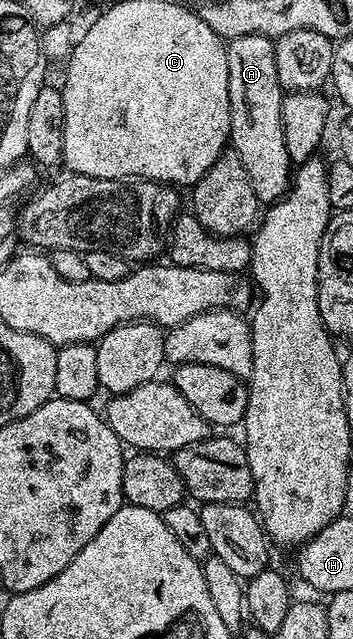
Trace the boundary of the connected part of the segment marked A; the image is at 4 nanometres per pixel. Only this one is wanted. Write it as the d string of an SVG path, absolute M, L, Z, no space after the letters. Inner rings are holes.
M250 34L230 39L226 43L229 60L229 124L231 125L230 149L241 156L241 164L245 164L245 172L249 172L249 184L253 184L253 192L257 192L260 204L274 204L286 195L291 188L293 163L285 148L285 132L283 131L283 100L285 91L277 78L275 43L264 34Z

